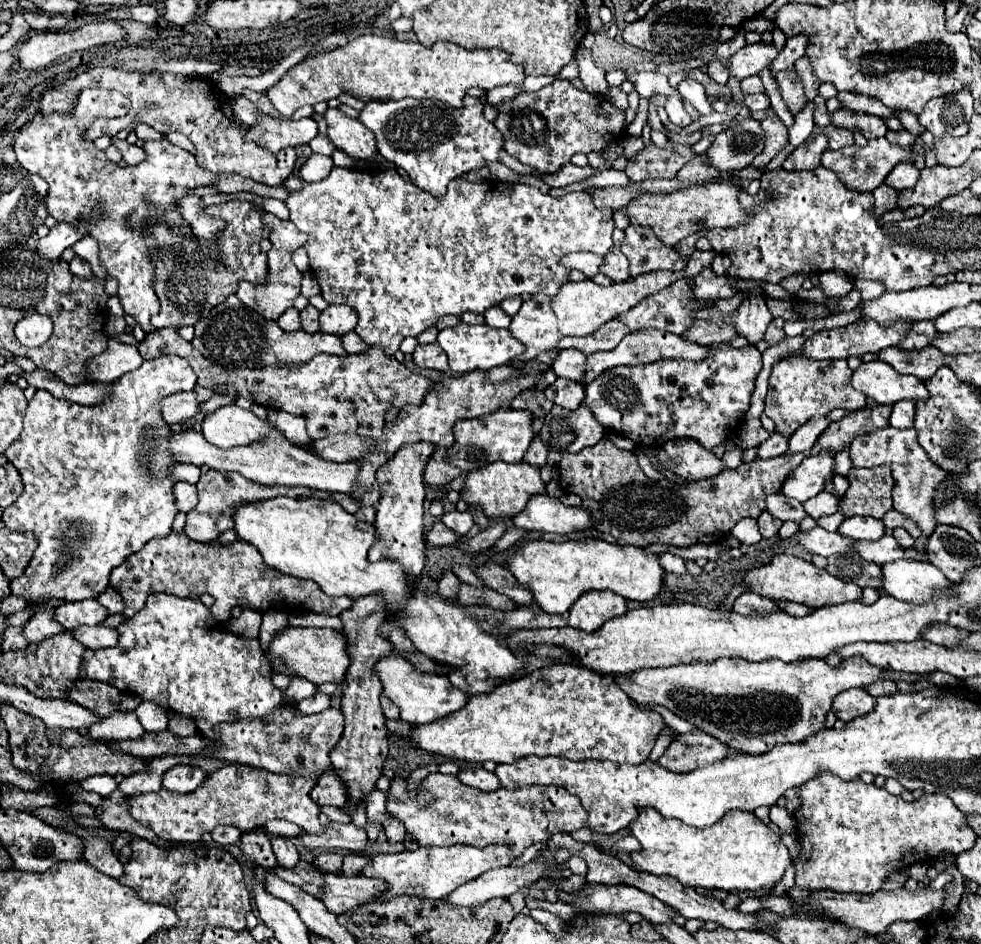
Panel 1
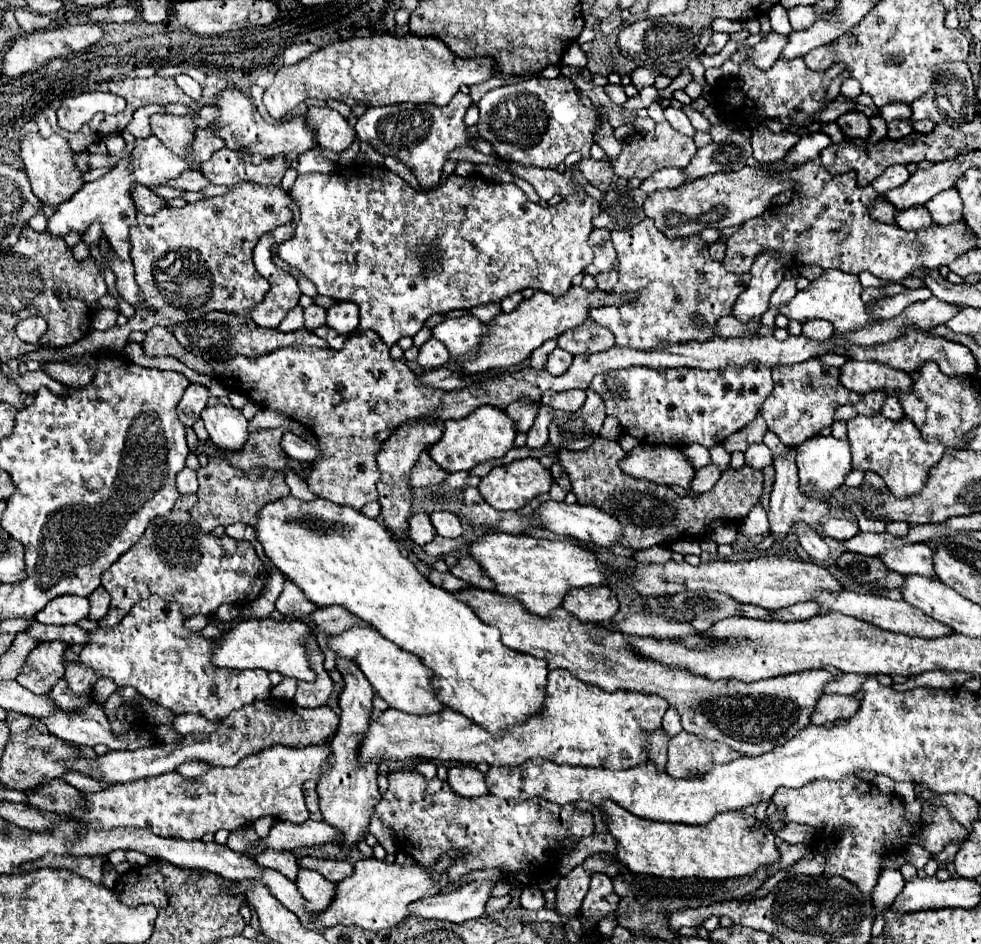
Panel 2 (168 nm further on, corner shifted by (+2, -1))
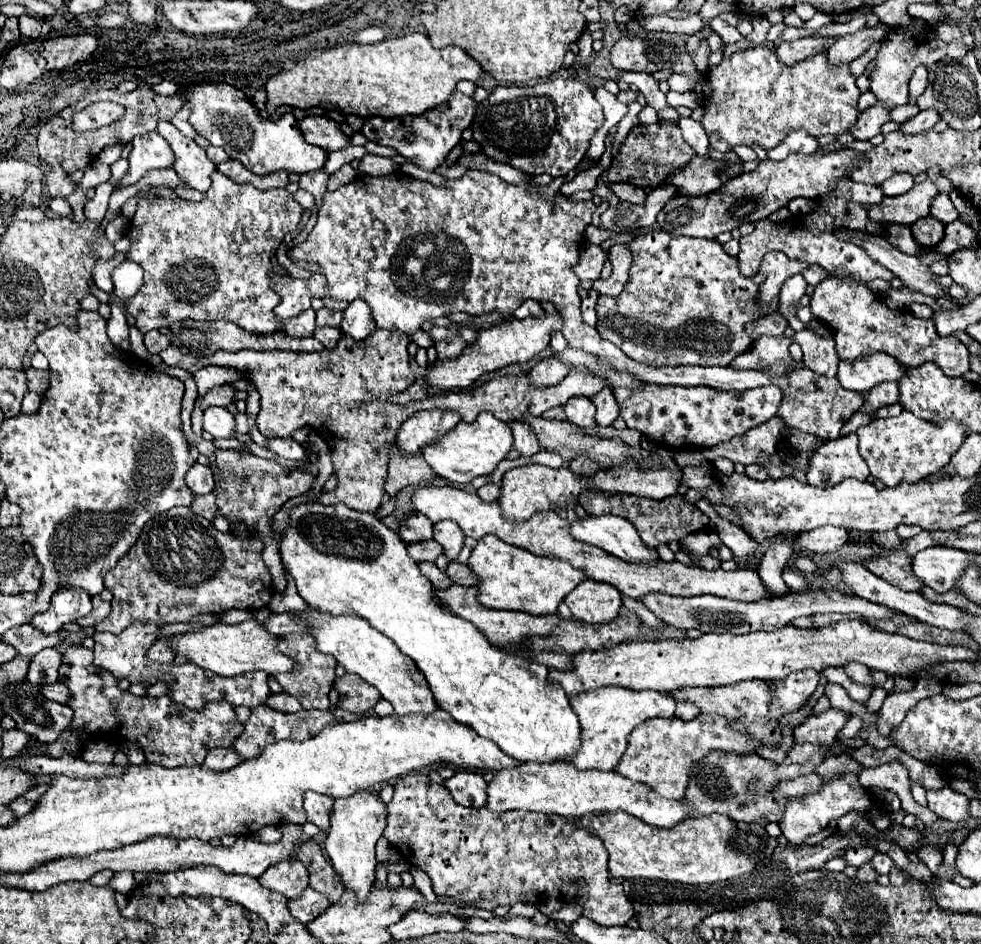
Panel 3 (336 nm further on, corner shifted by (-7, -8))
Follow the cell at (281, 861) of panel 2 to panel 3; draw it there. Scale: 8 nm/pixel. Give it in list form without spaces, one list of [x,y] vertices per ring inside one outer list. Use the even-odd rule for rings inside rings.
[[[295,857],[271,865],[259,877],[259,881],[261,881],[263,887],[281,893],[287,899],[297,899],[309,885],[309,877],[307,877],[305,865],[299,859],[295,859]]]

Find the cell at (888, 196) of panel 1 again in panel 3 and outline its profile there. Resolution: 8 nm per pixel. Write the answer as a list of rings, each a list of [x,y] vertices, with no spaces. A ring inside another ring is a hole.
[[[887,225],[887,241],[907,255],[919,255],[919,243],[913,239],[911,229],[905,225]]]

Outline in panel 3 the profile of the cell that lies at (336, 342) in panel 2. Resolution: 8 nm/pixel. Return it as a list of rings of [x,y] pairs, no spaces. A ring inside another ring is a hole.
[[[317,327],[317,329],[313,331],[313,337],[315,337],[319,343],[323,343],[323,347],[333,349],[333,347],[337,345],[339,337],[341,337],[341,331],[339,331],[337,327]]]

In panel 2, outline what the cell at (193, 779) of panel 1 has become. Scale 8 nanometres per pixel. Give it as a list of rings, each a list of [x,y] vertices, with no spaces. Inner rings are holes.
[[[192,760],[188,764],[180,764],[180,768],[176,768],[176,772],[186,780],[194,780],[194,778],[206,774],[208,770],[210,770],[210,764],[198,764],[196,760]]]

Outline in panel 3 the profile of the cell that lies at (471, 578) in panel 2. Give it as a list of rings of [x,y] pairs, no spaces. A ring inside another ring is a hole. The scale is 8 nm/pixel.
[[[451,561],[451,563],[447,565],[445,573],[447,573],[447,577],[449,577],[453,583],[457,583],[457,585],[477,585],[477,583],[479,583],[477,575],[475,575],[467,565],[461,565],[461,563],[457,563],[457,561]]]

